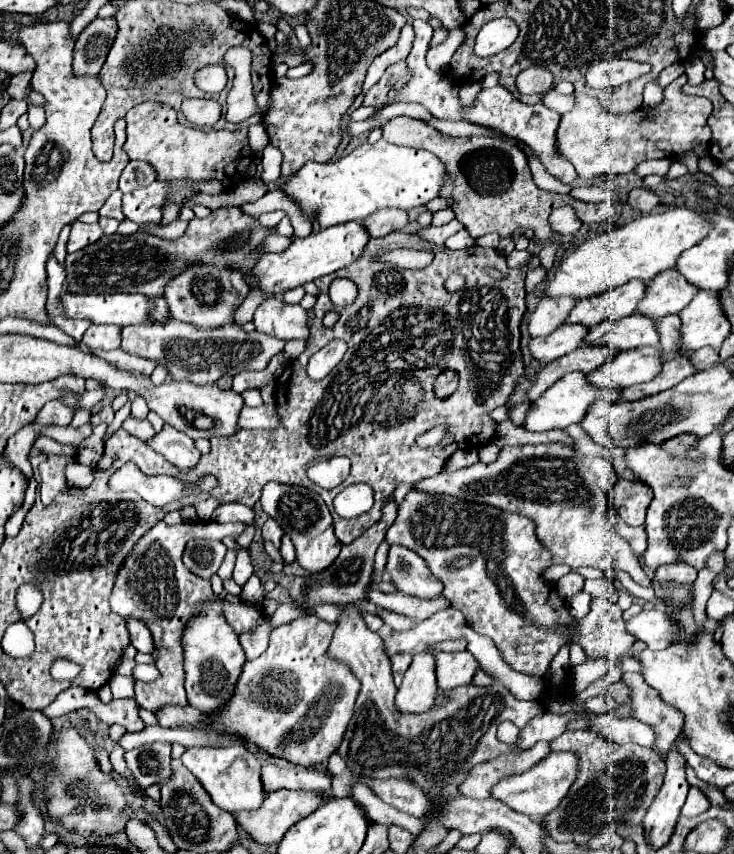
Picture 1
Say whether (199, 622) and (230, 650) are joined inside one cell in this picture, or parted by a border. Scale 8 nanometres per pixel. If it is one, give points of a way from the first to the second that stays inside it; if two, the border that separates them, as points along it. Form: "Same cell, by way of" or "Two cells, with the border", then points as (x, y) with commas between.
Same cell, by way of (222, 647)

